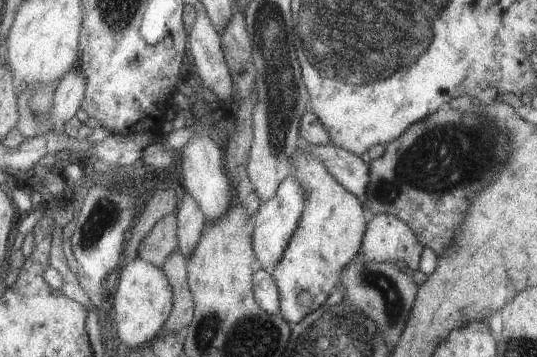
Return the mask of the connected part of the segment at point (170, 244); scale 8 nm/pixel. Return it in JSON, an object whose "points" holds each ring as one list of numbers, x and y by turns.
{"points":[[175,213,162,217,139,244,138,256,157,267,162,267,166,259,179,246,177,228,178,223]]}

